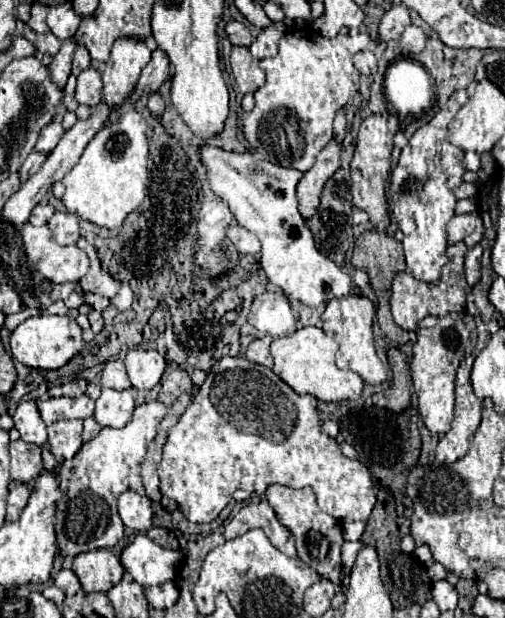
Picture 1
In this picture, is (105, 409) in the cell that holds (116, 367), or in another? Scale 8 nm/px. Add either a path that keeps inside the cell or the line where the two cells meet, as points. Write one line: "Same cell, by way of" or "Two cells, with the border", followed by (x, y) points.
Two cells, with the border (101, 388), (116, 389), (116, 391), (125, 391), (128, 389), (133, 389)

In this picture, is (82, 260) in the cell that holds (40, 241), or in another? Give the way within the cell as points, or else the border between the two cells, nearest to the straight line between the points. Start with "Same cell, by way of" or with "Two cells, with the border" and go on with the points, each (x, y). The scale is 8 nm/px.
Same cell, by way of (45, 244), (81, 255)

